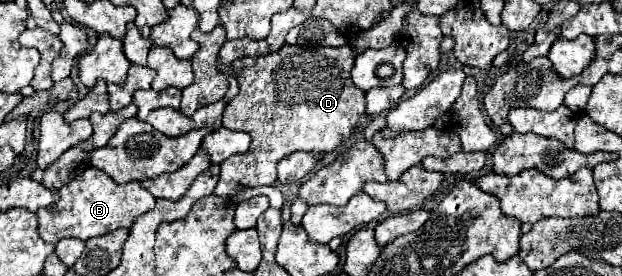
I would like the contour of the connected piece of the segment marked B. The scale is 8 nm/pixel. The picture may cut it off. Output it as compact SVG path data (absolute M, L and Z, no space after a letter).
M87 168L59 190L59 200L55 204L39 208L39 234L45 242L51 244L57 244L63 238L89 240L117 228L131 228L135 216L151 212L155 208L155 202L157 198L147 192L141 182L117 184L105 172L99 172L97 168Z

